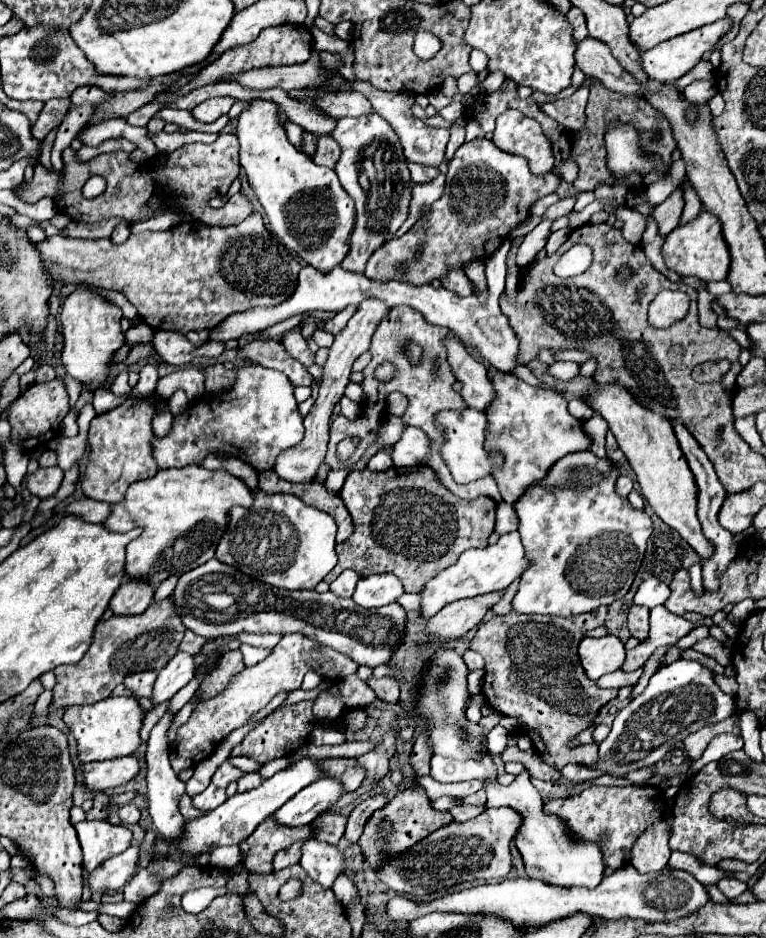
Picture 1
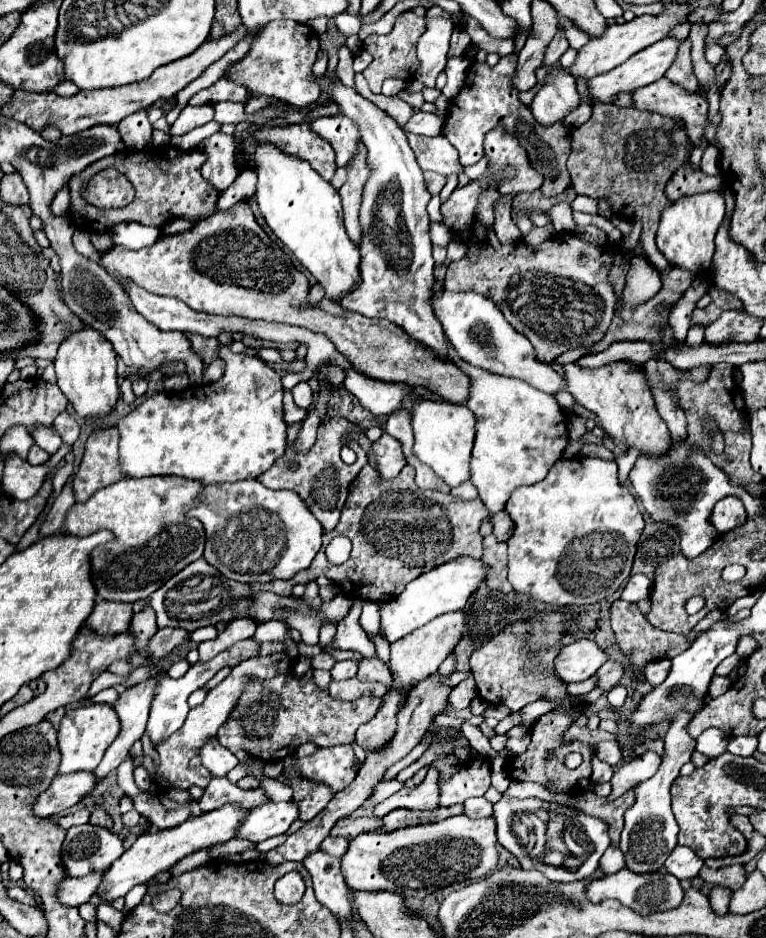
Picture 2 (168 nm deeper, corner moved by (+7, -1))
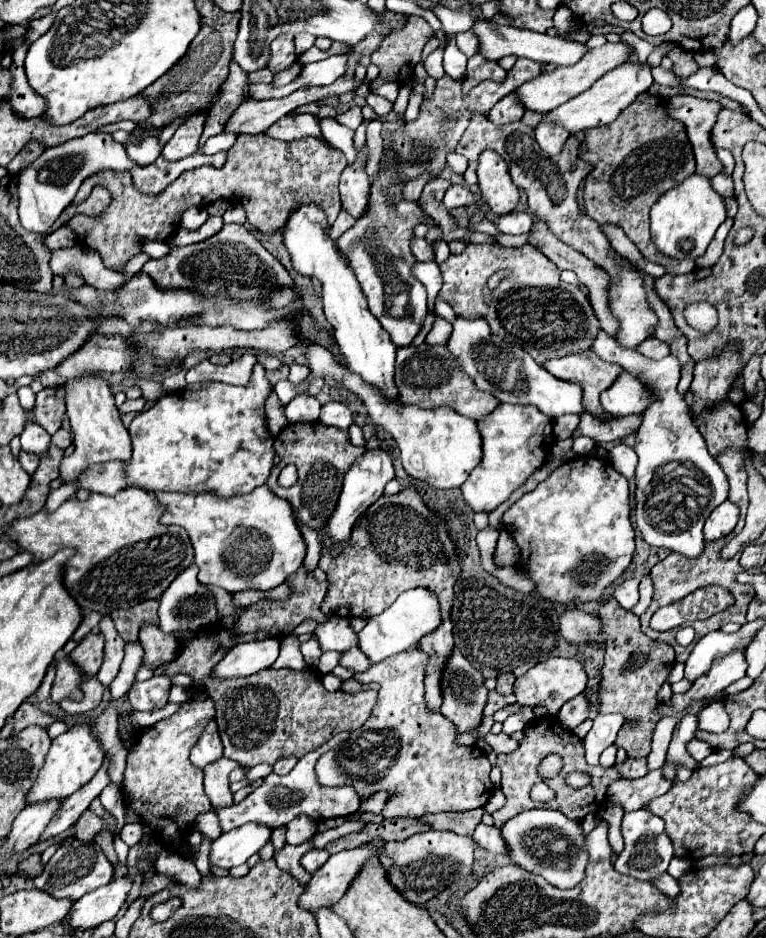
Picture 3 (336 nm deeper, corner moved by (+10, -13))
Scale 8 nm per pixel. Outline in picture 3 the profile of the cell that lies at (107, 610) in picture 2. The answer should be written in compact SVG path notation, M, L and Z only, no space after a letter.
M89 634L69 654L69 660L81 670L83 678L91 678L99 672L103 662L103 644L103 634Z

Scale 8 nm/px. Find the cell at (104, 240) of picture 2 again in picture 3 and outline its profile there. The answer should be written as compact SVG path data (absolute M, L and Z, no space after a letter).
M137 254L137 256L133 256L133 258L123 266L125 276L133 276L133 274L137 274L137 272L145 266L145 262L149 262L149 260L151 260L151 256L147 256L147 254Z

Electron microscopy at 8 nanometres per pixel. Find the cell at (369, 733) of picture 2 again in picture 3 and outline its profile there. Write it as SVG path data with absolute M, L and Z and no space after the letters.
M411 648L405 652L399 652L375 666L371 666L363 674L355 674L359 682L377 682L379 694L377 704L371 712L371 718L355 732L349 734L345 742L335 746L333 750L325 752L317 764L315 774L321 786L335 788L335 786L353 786L355 792L361 796L361 800L369 798L375 792L389 792L389 800L383 808L383 818L399 818L399 816L411 816L421 818L425 814L435 812L461 812L461 810L473 810L479 806L485 806L485 802L491 798L495 786L489 780L491 762L487 754L479 746L461 746L457 744L457 728L451 720L447 720L441 712L429 710L423 694L423 676L425 676L425 664L427 654L419 648Z

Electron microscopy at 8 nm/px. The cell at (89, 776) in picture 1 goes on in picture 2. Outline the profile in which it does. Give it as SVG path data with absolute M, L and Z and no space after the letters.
M74 772L74 774L58 774L56 780L50 784L42 796L38 796L34 804L34 814L48 818L56 816L68 808L72 808L76 802L86 798L96 786L98 778L94 772Z

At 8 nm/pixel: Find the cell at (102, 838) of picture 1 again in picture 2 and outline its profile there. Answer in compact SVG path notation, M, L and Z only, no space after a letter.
M88 822L68 830L62 850L68 876L86 876L94 870L108 870L122 856L124 846L118 834Z

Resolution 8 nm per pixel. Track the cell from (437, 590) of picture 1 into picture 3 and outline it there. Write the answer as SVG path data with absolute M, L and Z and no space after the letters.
M413 588L403 592L383 614L367 620L365 628L357 632L359 648L373 664L377 664L397 652L409 650L411 646L417 644L417 640L421 640L427 632L433 632L439 624L441 624L441 610L437 596L433 592L427 592L425 588Z

